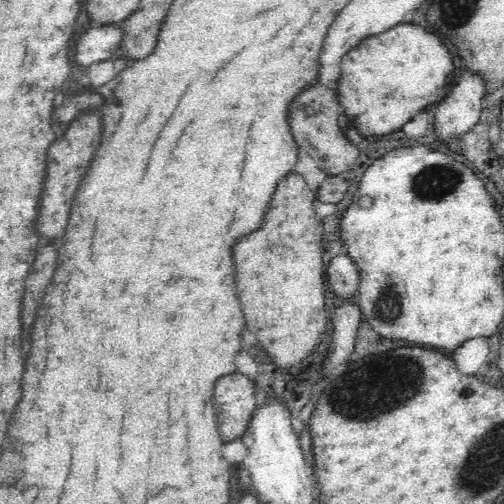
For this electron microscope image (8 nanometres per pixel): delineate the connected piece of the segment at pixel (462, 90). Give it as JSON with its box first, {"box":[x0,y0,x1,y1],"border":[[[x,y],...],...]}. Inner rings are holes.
{"box":[433,70,484,142],"border":[[[464,70],[461,79],[437,104],[433,136],[438,142],[448,142],[450,138],[462,138],[480,122],[484,106],[484,83],[482,79]]]}

